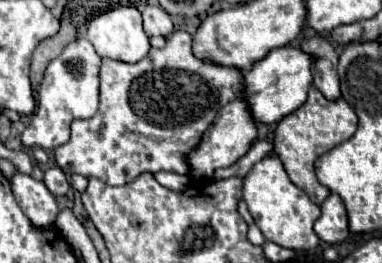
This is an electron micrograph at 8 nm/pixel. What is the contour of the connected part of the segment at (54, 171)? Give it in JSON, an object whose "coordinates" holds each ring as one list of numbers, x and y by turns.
{"coordinates":[[51,167,45,171,45,177,43,177,43,183,47,185,47,189,59,197,59,195,67,195,69,191,69,181,65,177,65,173,59,169,59,167]]}

